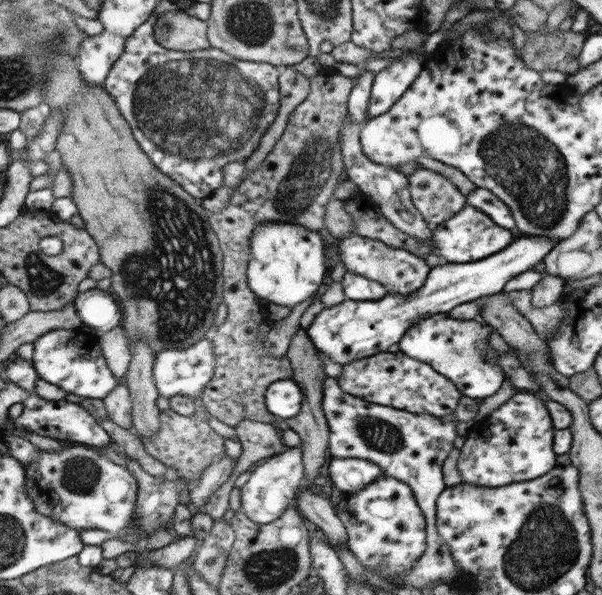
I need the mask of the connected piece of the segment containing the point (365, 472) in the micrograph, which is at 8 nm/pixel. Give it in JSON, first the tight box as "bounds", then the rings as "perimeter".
{"bounds":[324,458,383,494],"perimeter":[[[330,458],[324,474],[344,494],[359,492],[383,475],[376,464],[358,458]]]}

